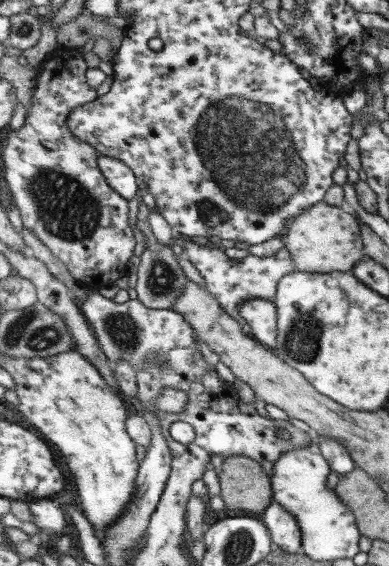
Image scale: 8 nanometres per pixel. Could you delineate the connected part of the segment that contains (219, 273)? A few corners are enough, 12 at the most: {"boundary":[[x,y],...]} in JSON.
{"boundary":[[181,239],[204,287],[236,319],[239,306],[274,302],[298,270],[286,245],[237,260]]}

